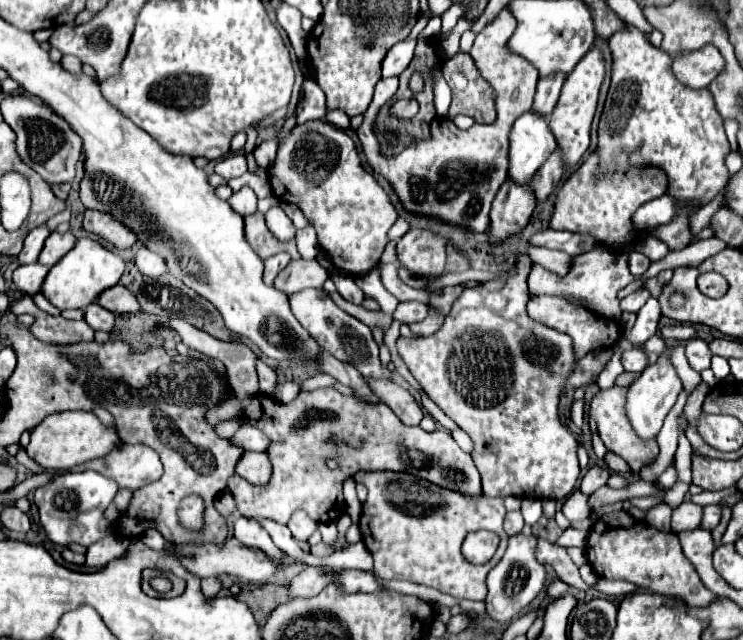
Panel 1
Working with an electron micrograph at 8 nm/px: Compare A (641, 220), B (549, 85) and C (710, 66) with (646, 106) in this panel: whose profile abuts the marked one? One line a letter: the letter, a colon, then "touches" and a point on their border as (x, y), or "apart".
A: touches (675, 211)
B: apart
C: touches (681, 82)

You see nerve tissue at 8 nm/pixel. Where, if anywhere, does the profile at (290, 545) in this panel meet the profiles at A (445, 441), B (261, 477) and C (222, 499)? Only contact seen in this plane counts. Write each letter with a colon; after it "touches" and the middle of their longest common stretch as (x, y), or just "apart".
A: touches (271, 519)
B: apart
C: apart

